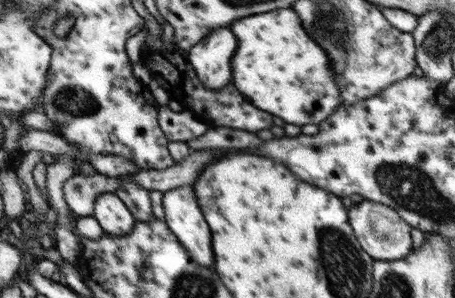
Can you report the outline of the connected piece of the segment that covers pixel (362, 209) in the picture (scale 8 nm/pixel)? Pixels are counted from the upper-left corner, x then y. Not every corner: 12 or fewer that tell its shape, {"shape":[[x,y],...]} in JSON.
{"shape":[[364,199],[348,210],[360,246],[392,262],[413,251],[412,227]]}

